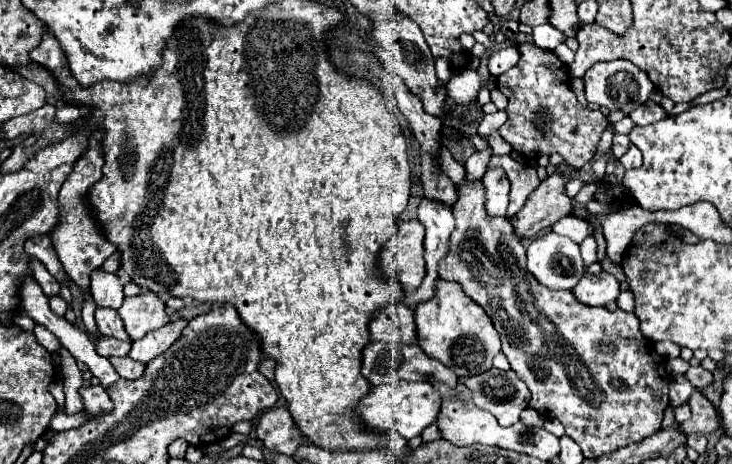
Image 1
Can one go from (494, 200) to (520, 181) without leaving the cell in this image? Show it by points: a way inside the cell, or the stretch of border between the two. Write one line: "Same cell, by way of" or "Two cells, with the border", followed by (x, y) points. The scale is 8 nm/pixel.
Two cells, with the border (493, 166), (500, 167), (500, 170), (504, 171), (504, 174), (507, 176), (508, 182), (510, 183), (509, 206), (506, 214), (507, 217)

